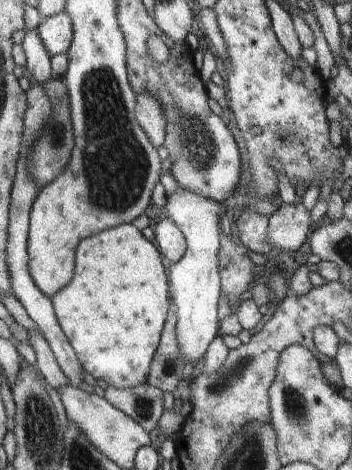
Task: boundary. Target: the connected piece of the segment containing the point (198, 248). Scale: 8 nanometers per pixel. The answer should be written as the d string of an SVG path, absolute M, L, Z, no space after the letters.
M177 187L173 194L167 196L166 218L171 219L180 228L186 240L186 251L183 258L172 264L169 270L170 293L172 301L176 306L176 333L181 352L186 362L191 362L193 367L198 360L207 352L211 341L218 335L219 319L217 319L217 302L221 295L220 272L218 267L218 252L220 251L220 227L219 221L223 217L221 203L212 198L204 197L202 194Z

